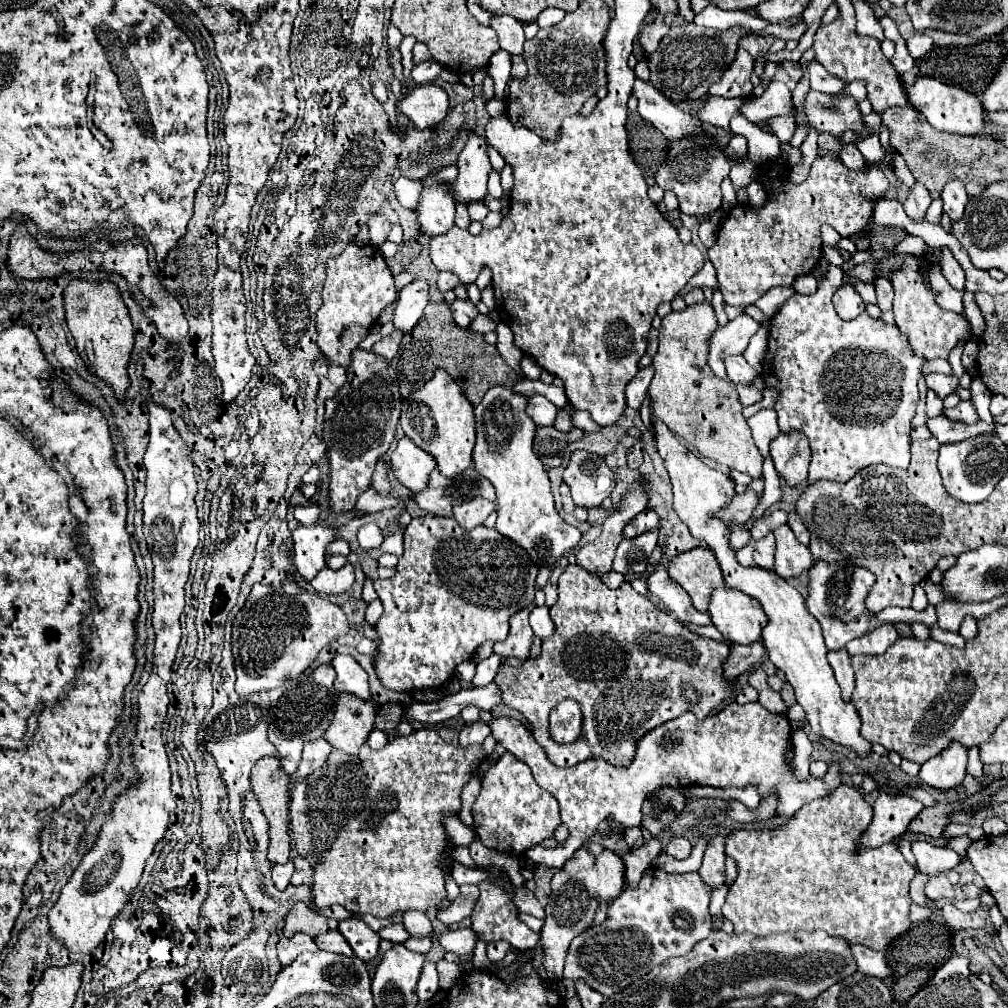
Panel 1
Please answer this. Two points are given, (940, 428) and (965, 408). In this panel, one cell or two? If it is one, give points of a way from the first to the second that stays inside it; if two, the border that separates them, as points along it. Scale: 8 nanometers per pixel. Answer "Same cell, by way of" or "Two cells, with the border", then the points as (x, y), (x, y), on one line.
Two cells, with the border (942, 414), (943, 418), (948, 418), (958, 423), (972, 424), (976, 423), (976, 421), (979, 420)

